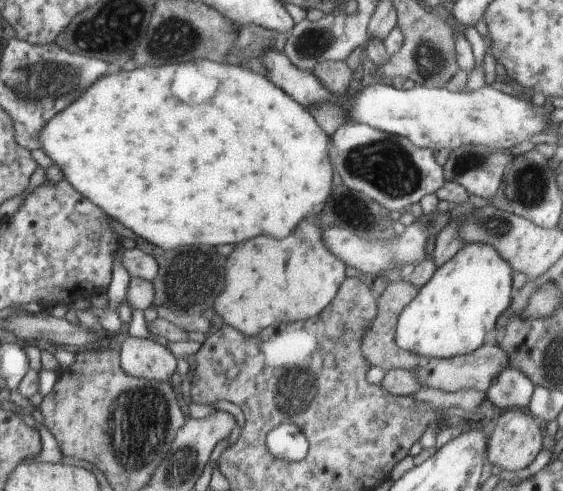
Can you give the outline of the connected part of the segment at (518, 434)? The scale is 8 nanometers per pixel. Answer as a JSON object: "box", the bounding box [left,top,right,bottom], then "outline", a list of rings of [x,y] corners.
{"box":[487,410,544,472],"outline":[[[510,410],[501,414],[498,422],[487,440],[487,461],[493,466],[508,472],[524,470],[535,458],[542,448],[544,430],[527,410]]]}

